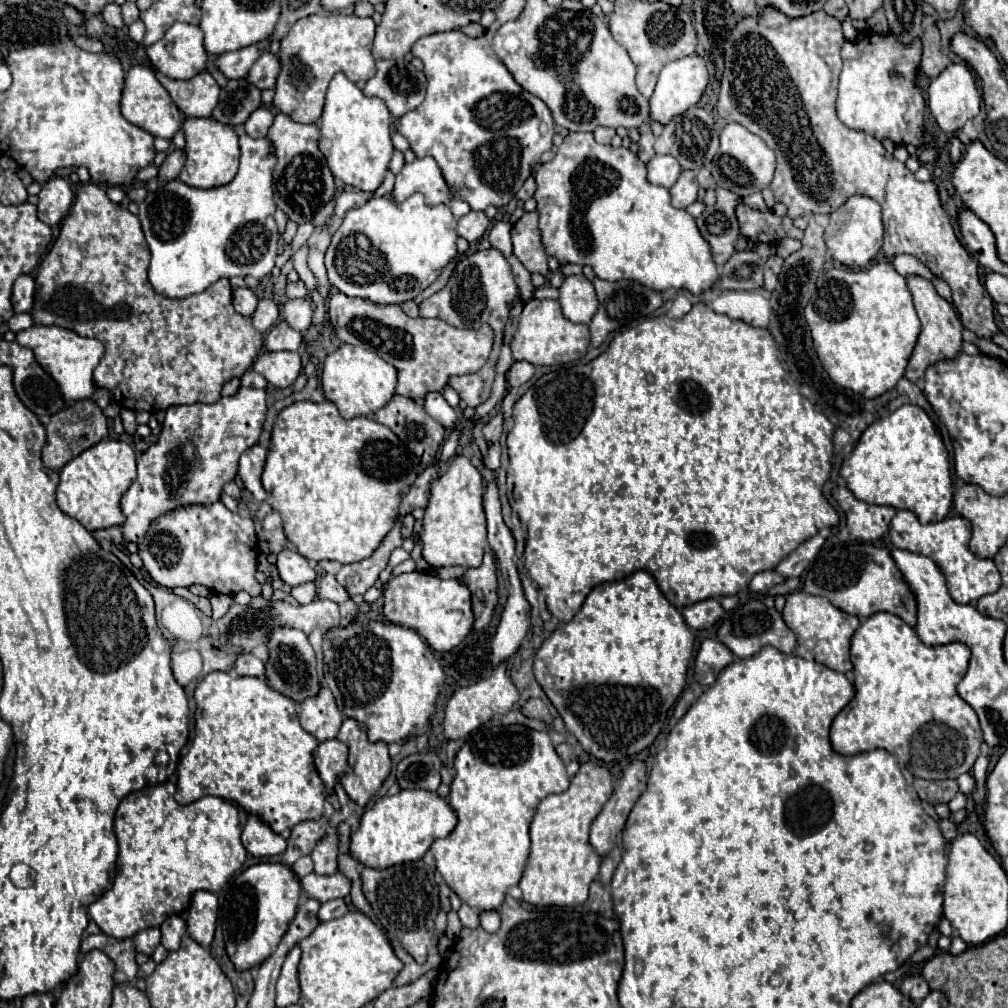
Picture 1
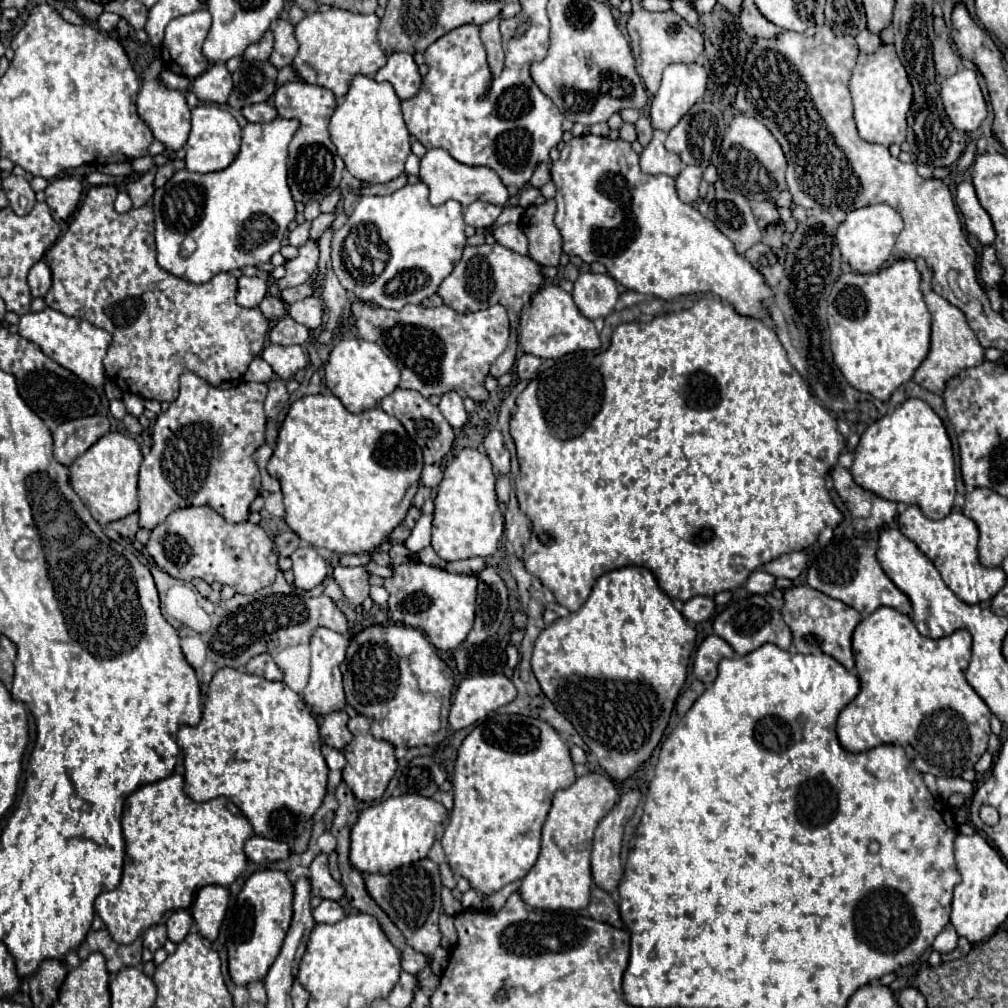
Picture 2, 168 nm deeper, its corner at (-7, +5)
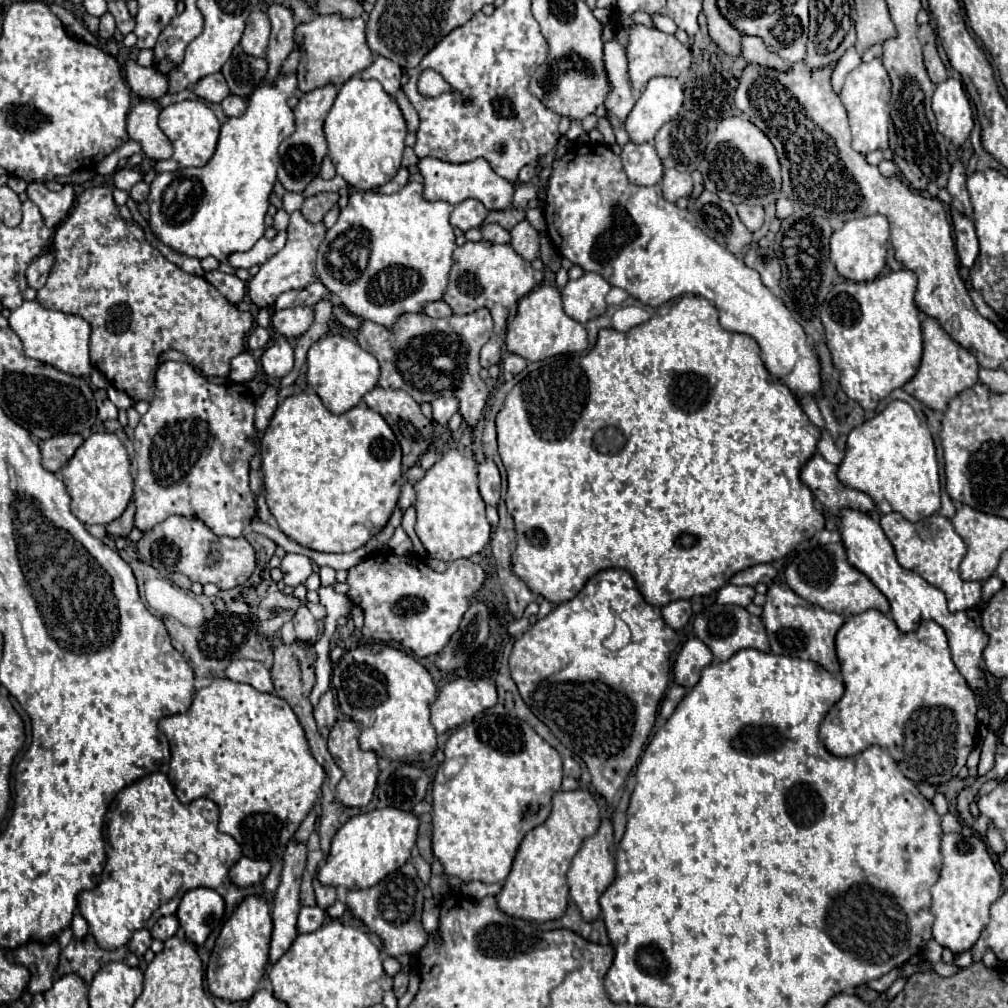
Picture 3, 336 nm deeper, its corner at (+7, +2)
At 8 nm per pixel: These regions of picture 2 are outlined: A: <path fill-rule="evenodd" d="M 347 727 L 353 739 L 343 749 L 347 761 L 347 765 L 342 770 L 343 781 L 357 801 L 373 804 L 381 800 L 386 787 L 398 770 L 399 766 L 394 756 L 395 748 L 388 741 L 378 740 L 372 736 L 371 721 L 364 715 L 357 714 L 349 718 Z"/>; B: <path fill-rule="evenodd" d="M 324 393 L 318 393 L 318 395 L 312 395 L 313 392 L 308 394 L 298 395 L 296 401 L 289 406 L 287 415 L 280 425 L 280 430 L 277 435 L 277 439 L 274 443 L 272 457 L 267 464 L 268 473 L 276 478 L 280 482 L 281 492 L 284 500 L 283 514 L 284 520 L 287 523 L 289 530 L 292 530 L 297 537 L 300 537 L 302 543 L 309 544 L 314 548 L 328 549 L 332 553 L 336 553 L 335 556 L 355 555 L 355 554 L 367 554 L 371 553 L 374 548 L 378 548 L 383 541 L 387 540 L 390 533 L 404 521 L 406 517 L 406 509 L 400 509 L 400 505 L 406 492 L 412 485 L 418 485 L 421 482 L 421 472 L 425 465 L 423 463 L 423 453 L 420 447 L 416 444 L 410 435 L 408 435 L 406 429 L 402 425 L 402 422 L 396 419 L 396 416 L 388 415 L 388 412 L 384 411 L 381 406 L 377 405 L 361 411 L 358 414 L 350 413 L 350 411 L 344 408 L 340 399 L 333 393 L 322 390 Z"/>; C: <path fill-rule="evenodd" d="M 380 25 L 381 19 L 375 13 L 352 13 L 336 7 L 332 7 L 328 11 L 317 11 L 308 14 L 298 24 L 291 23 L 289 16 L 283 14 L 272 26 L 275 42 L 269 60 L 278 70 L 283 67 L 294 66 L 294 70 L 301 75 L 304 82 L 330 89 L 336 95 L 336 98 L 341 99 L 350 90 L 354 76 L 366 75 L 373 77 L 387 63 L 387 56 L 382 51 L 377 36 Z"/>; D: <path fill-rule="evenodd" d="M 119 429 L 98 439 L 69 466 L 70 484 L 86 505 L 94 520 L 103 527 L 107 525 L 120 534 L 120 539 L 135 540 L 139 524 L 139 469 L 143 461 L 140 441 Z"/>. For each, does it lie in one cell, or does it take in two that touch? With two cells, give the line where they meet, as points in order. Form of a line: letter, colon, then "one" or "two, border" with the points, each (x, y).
A: one
B: one
C: two, border (295, 24), (293, 33), (298, 49), (292, 62), (293, 65)
D: two, border (137, 512), (131, 512), (107, 524)

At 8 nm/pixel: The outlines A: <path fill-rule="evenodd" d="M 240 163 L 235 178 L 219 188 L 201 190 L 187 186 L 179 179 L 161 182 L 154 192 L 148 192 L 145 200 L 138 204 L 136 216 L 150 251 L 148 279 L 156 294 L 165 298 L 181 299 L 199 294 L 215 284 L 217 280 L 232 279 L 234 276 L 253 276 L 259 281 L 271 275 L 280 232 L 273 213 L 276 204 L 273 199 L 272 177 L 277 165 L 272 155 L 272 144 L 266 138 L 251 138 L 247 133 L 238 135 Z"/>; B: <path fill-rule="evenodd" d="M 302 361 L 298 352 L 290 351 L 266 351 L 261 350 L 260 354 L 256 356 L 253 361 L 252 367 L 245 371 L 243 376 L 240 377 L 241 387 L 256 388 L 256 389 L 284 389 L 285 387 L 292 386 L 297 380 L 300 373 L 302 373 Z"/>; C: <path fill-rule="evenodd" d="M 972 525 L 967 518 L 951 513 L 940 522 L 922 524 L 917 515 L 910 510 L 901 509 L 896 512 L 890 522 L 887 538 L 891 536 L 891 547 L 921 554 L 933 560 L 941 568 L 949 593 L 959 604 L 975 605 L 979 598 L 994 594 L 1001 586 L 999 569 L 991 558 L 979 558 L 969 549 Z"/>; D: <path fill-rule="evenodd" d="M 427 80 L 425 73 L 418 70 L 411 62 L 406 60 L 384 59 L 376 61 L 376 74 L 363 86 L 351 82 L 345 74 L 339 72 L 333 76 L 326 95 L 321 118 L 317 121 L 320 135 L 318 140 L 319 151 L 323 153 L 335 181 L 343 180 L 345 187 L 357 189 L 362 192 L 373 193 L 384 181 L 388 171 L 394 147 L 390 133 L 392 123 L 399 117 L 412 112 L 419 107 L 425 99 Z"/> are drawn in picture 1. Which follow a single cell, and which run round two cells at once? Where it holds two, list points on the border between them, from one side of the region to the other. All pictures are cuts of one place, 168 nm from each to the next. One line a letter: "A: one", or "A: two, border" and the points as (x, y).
A: one
B: two, border (250, 368), (260, 373), (265, 378), (269, 387)
C: one
D: two, border (362, 86), (361, 90), (366, 95), (375, 96), (385, 104), (393, 120)

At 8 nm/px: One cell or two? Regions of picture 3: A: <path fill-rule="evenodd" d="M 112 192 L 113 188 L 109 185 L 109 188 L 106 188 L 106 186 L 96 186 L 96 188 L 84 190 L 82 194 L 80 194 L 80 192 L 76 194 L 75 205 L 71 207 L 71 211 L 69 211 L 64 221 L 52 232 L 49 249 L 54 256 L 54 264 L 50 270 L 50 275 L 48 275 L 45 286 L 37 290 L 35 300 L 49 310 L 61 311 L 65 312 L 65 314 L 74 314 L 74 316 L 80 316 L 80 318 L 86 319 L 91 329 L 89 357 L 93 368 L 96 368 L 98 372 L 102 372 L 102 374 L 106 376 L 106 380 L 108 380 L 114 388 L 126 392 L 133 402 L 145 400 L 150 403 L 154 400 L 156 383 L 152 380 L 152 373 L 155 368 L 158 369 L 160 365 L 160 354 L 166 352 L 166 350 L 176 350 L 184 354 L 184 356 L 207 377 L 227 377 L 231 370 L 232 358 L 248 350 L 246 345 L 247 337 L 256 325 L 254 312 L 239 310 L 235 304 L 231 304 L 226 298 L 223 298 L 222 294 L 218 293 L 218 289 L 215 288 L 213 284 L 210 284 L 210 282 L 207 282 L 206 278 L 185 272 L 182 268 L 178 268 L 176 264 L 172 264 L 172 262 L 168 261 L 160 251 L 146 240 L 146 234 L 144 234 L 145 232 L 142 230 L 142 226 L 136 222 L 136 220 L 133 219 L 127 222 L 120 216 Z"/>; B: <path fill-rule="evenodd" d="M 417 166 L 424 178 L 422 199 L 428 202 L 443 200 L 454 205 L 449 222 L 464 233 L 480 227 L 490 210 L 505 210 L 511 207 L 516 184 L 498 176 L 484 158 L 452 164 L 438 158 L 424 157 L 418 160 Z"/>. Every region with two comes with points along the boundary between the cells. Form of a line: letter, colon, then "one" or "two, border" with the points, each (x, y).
A: one
B: two, border (454, 205), (464, 199), (472, 198), (477, 199), (489, 210)

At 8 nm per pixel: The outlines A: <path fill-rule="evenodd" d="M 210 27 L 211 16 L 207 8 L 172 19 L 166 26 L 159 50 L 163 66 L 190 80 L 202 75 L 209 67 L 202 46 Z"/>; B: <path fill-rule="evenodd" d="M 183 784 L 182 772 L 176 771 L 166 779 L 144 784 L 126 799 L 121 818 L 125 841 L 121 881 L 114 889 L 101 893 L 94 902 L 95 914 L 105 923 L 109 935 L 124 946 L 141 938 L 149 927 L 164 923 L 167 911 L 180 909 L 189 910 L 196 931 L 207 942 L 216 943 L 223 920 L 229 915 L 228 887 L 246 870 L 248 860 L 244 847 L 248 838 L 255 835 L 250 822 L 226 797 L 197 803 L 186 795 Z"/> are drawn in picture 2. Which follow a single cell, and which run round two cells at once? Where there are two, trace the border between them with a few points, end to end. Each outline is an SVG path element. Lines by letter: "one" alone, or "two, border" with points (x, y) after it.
A: one
B: two, border (227, 888), (221, 884), (202, 886), (190, 902), (189, 909)

